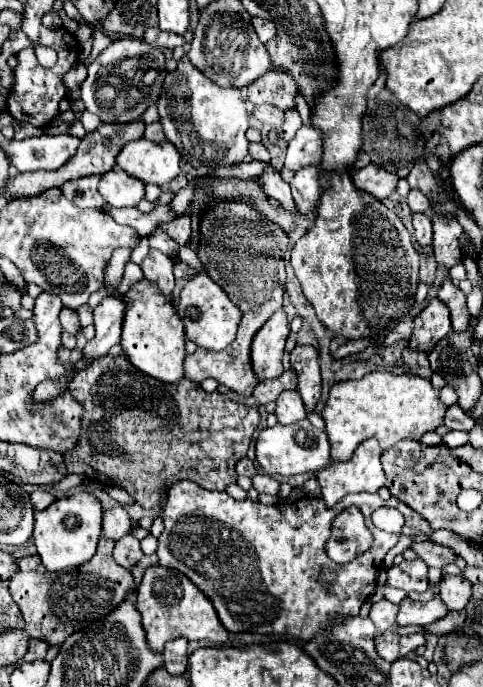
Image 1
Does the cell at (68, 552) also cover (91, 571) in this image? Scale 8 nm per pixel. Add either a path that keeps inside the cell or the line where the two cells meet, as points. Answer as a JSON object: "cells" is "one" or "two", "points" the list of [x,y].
{"cells":"two","points":[[38,553],[46,570],[52,572],[68,571],[89,562],[96,555],[101,535]]}

